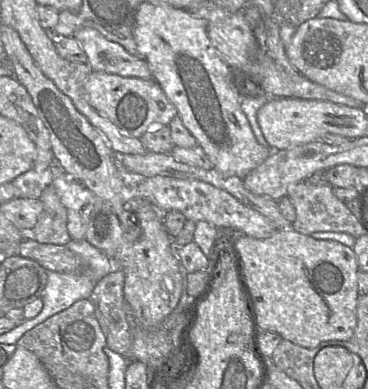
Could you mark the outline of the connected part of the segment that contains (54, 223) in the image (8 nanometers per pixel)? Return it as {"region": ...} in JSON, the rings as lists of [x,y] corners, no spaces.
{"region":[[[52,184],[45,188],[40,200],[43,204],[43,211],[30,238],[46,244],[66,245],[72,240],[67,226],[67,208],[62,204]]]}

